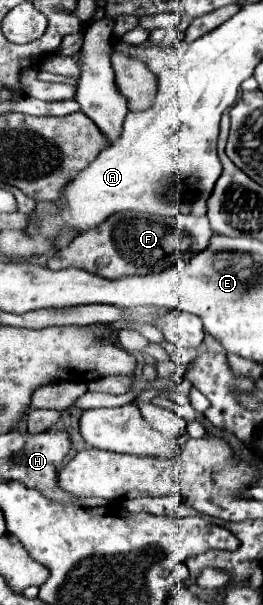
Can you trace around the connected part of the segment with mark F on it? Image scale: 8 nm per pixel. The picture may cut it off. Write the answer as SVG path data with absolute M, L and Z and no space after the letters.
M124 210L108 216L102 224L78 234L72 244L60 250L56 256L48 260L48 268L62 270L62 268L84 268L88 272L96 272L104 278L120 278L132 274L148 274L160 272L174 264L174 244L176 244L176 264L188 262L190 256L204 250L212 230L206 218L196 216L152 216L134 210Z

